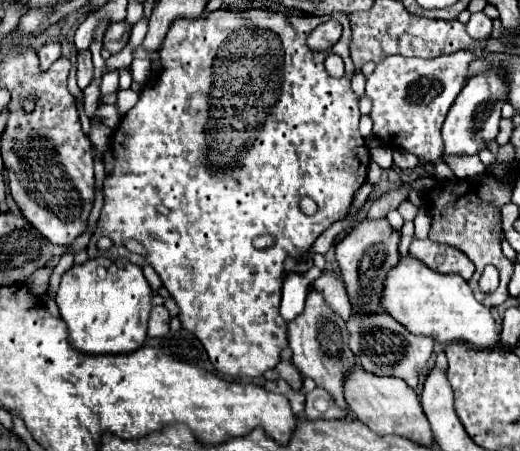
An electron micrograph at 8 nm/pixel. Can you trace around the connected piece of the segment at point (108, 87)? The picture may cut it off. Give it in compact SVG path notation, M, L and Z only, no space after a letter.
M108 71L108 73L104 73L104 77L102 77L102 83L100 83L100 105L104 105L104 97L106 95L112 95L112 93L116 93L118 91L118 71Z

